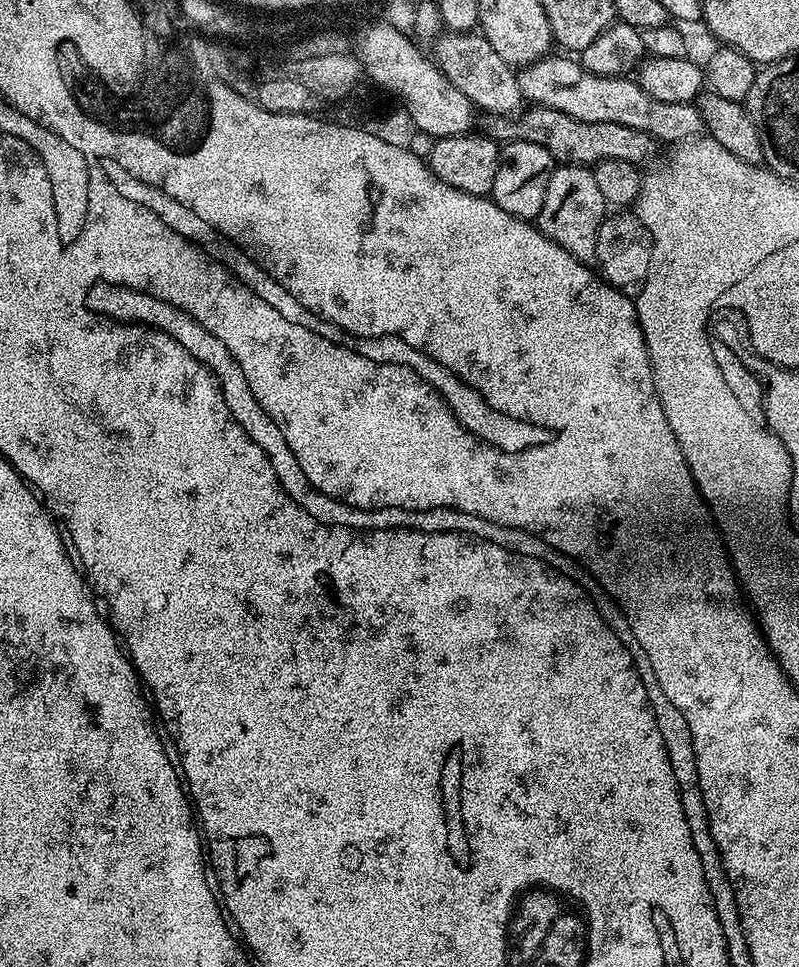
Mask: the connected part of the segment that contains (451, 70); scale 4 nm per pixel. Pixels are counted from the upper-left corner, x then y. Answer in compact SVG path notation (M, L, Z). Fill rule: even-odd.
M444 34L434 45L434 59L444 72L444 77L481 113L494 116L512 116L521 111L525 98L520 92L517 73L486 42L482 34Z

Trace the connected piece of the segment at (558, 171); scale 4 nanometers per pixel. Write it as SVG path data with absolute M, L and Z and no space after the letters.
M561 164L553 167L550 186L546 186L546 198L538 217L540 233L562 246L574 258L586 265L597 259L599 227L606 217L606 205L598 182L594 182L592 168L583 164Z

